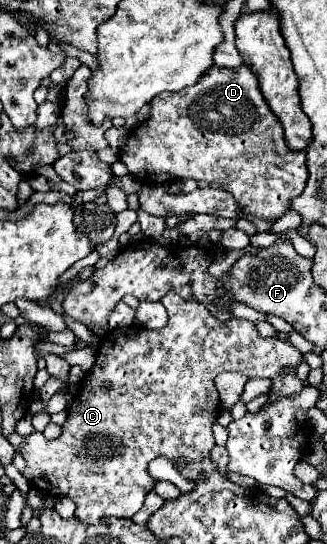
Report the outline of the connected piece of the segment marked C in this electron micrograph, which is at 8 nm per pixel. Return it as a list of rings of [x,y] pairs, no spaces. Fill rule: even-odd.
[[[169,292],[163,296],[161,300],[167,308],[167,314],[169,314],[169,322],[165,328],[161,330],[147,330],[147,328],[139,328],[139,326],[129,326],[129,328],[123,328],[123,330],[109,330],[107,334],[101,336],[101,346],[97,350],[97,362],[95,366],[91,368],[91,374],[89,374],[89,380],[85,378],[81,382],[81,392],[77,394],[77,398],[73,400],[71,408],[69,408],[69,416],[67,416],[67,422],[63,424],[63,434],[57,438],[57,440],[47,440],[41,432],[33,432],[31,436],[25,438],[25,448],[21,450],[21,456],[27,460],[27,468],[25,468],[25,478],[29,480],[31,486],[37,486],[39,490],[47,490],[51,496],[69,496],[75,504],[77,504],[77,510],[75,510],[75,516],[83,522],[83,524],[95,524],[99,522],[101,518],[109,518],[109,516],[115,516],[115,518],[131,518],[141,506],[144,504],[145,496],[149,493],[155,482],[155,479],[151,478],[147,474],[147,464],[149,460],[157,458],[157,456],[167,456],[169,460],[177,460],[177,458],[185,458],[185,460],[197,460],[197,458],[205,458],[209,456],[209,452],[213,450],[215,446],[215,440],[213,440],[213,424],[215,424],[215,418],[217,418],[217,410],[219,410],[219,392],[215,388],[215,376],[221,374],[221,372],[239,372],[243,376],[249,376],[249,378],[271,378],[273,380],[273,386],[269,390],[269,396],[267,396],[267,402],[261,406],[261,408],[267,408],[271,402],[277,402],[279,398],[287,398],[287,396],[295,396],[295,394],[301,394],[303,390],[303,382],[297,378],[295,374],[295,366],[303,360],[303,354],[297,352],[293,348],[291,342],[287,340],[281,340],[277,336],[271,336],[271,338],[263,338],[259,336],[259,332],[255,330],[255,324],[249,322],[249,320],[239,320],[239,318],[231,318],[227,322],[221,322],[221,320],[215,320],[209,310],[201,304],[201,302],[187,302],[185,298],[179,298],[175,292]],[[103,382],[109,382],[111,384],[111,390],[105,390],[103,388]],[[175,406],[191,406],[187,408],[181,416],[179,408]]]

